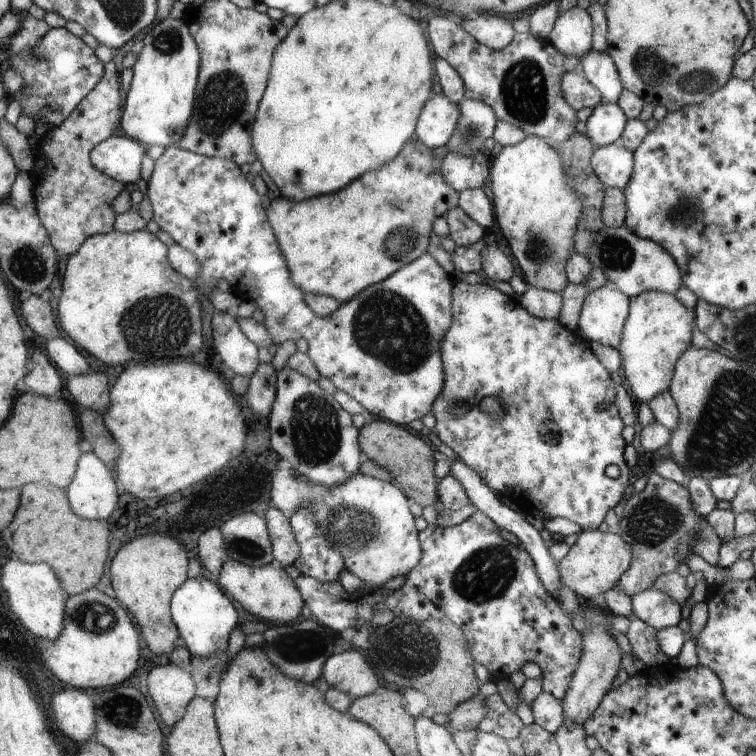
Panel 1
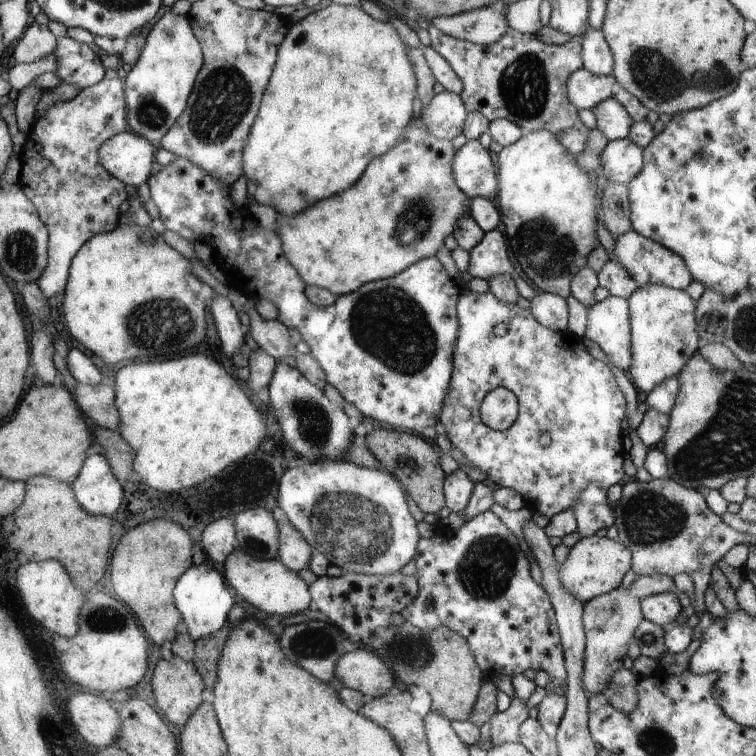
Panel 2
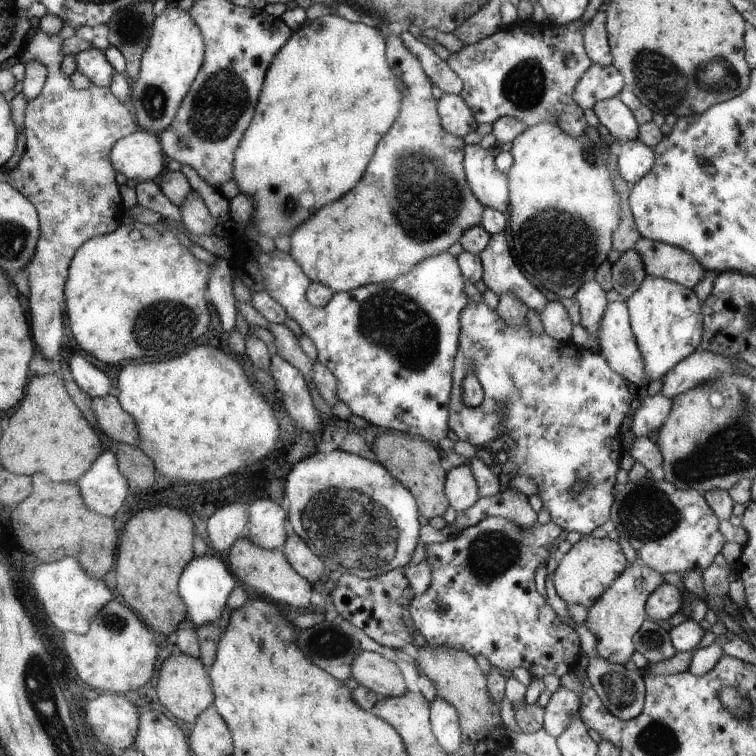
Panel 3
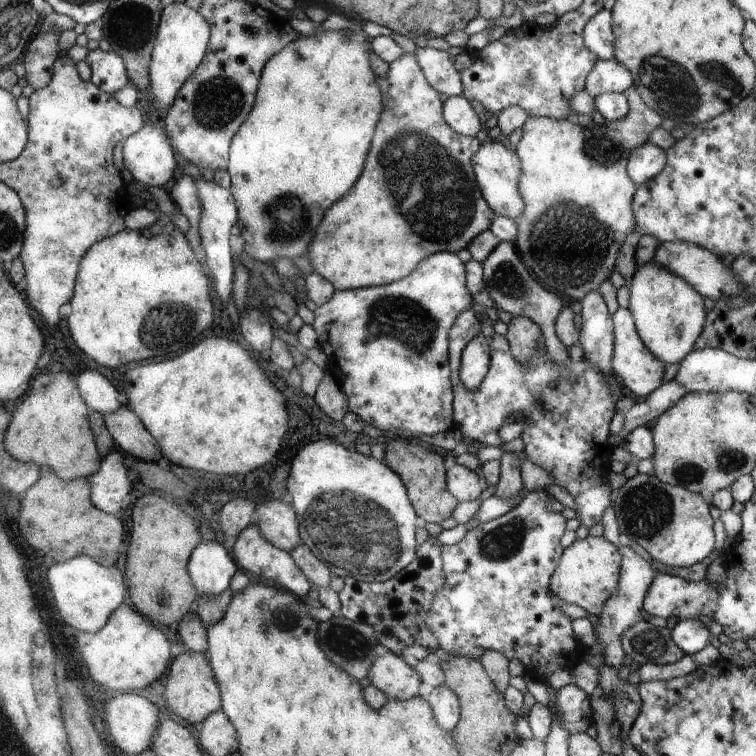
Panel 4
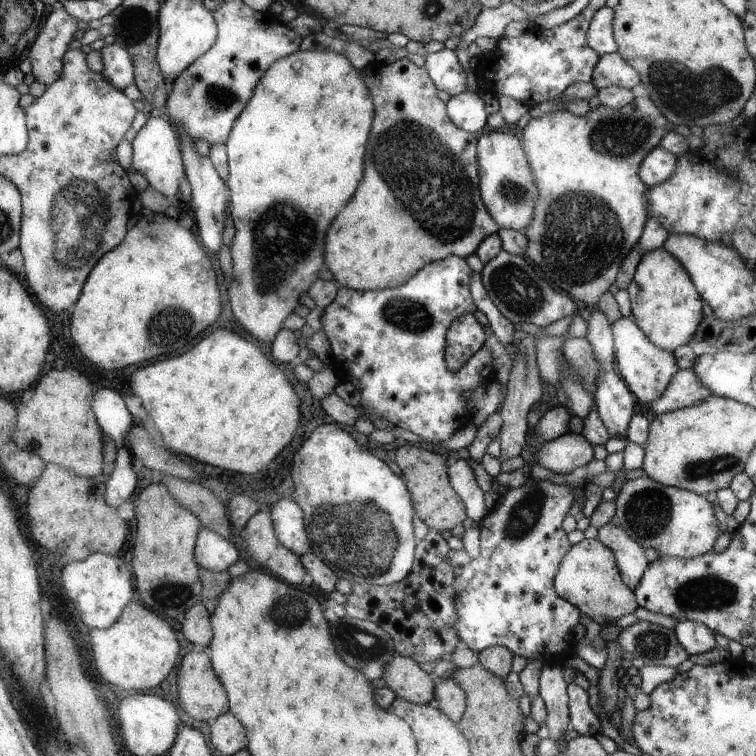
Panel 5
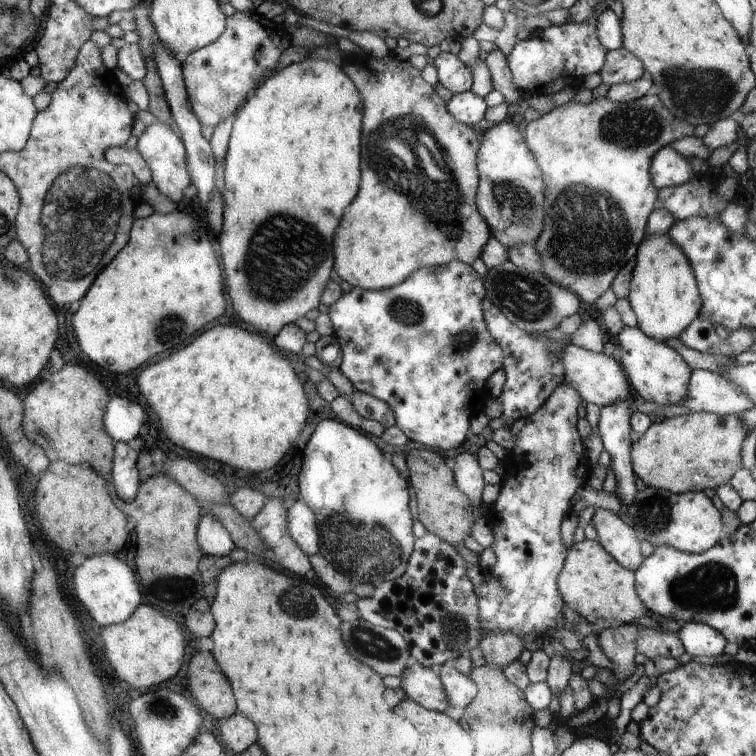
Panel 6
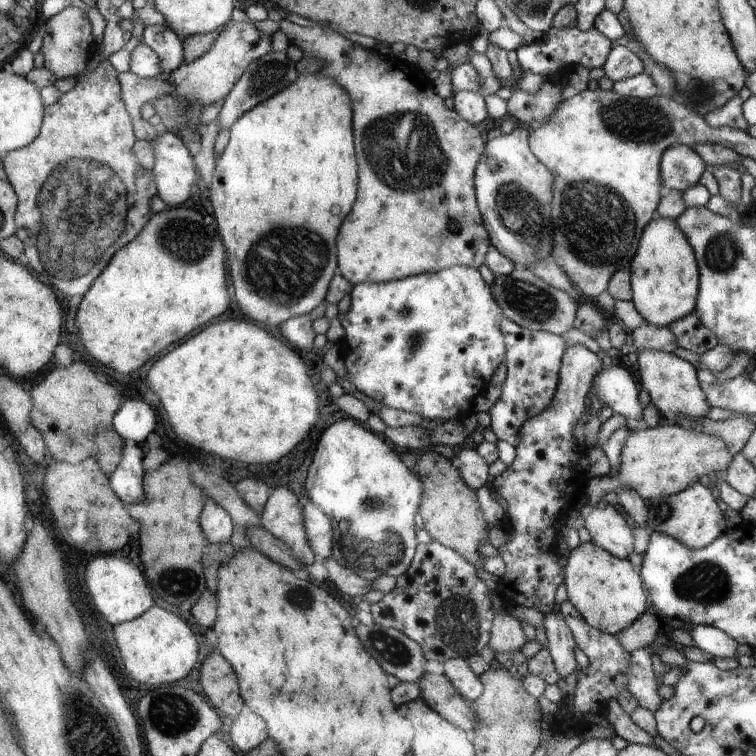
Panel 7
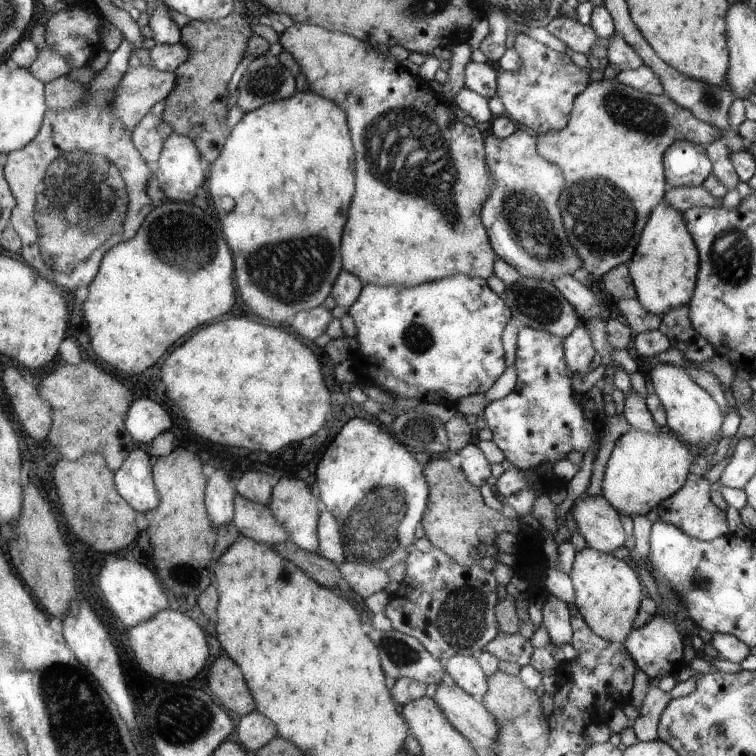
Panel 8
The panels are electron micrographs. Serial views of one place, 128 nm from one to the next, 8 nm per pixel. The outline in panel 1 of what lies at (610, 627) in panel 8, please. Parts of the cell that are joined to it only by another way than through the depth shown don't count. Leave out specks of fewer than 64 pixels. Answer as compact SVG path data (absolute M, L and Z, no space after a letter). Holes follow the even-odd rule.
M598 529L584 531L575 545L570 547L568 554L558 562L562 584L570 587L580 598L596 601L604 592L617 586L631 566L632 559L631 545L619 533L613 530L602 533Z

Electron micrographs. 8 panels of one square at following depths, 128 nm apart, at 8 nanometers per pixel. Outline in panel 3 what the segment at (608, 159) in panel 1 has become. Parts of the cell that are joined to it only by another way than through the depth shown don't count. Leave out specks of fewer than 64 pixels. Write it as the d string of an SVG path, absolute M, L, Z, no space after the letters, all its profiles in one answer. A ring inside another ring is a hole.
M638 139L622 141L615 146L616 167L620 177L630 186L636 185L654 166L654 149Z

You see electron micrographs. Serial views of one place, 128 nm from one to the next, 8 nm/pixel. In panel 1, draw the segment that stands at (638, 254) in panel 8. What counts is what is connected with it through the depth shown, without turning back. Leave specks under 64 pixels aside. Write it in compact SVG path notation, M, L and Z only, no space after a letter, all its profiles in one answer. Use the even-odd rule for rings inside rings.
M646 291L631 298L631 315L623 328L621 345L618 350L622 356L620 371L626 390L634 403L651 402L652 399L670 390L671 380L674 378L675 367L678 365L683 352L690 347L693 337L693 319L695 313L687 305L680 302L675 294L662 291Z

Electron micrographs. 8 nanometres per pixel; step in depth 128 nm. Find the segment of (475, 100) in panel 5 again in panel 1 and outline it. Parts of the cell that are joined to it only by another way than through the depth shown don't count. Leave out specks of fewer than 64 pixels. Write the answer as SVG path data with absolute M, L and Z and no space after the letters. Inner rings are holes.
M438 93L428 100L420 111L414 139L431 149L446 146L460 117L459 103L444 93Z

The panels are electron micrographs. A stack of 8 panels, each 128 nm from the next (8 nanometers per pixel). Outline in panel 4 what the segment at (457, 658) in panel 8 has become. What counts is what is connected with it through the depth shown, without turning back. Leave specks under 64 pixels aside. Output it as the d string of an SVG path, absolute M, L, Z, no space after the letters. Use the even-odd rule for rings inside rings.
M444 684L427 691L425 697L434 709L439 725L446 732L451 733L462 718L462 705L459 696Z

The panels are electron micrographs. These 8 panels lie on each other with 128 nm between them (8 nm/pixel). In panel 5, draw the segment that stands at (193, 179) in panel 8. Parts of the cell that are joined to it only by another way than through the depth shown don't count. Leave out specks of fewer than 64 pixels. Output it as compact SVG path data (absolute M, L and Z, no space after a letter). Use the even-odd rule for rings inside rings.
M150 117L132 140L132 166L144 174L150 183L150 187L167 196L170 200L178 194L180 182L184 178L185 168L182 168L183 156L180 154L183 152L180 152L180 145L181 142L178 142L174 123L170 124L168 119L164 120L161 117Z

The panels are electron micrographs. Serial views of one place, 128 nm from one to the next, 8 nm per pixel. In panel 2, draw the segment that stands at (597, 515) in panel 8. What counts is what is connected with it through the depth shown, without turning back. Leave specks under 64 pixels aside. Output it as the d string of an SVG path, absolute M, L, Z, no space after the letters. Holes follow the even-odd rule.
M660 574L644 575L636 578L628 588L620 586L615 591L596 596L595 599L584 603L582 619L586 647L582 682L584 682L586 694L589 696L600 694L608 686L608 680L623 668L623 660L628 655L634 630L638 628L642 620L645 620L640 610L640 598L674 591L677 591L674 578Z

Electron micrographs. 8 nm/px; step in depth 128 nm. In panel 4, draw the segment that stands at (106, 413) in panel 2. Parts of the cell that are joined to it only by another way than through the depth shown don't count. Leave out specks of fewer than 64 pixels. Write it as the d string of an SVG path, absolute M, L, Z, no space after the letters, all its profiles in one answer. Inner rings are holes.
M121 406L116 412L105 414L103 420L114 442L128 455L149 463L165 462L159 442L130 408Z

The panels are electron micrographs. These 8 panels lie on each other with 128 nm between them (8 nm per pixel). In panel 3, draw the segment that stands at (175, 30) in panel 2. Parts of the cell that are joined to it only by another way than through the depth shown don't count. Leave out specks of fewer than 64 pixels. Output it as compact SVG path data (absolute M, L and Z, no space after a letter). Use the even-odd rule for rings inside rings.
M169 4L155 18L148 46L141 58L137 79L130 82L130 106L140 128L159 134L171 126L191 84L197 78L205 55L205 42L192 15Z

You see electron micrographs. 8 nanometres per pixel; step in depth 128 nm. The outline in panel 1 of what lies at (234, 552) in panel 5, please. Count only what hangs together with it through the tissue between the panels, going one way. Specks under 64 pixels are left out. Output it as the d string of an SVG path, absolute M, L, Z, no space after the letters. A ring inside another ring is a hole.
M204 574L188 578L171 598L171 616L191 653L200 656L219 655L229 645L229 634L240 620L234 604L220 586Z

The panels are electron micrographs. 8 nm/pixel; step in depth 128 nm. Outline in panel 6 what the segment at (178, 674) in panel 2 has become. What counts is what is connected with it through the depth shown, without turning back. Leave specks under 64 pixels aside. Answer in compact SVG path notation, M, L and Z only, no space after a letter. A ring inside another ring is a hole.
M210 651L196 652L188 664L188 684L195 703L219 722L236 714L230 680Z

